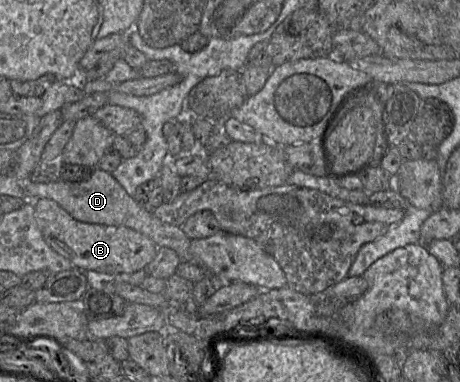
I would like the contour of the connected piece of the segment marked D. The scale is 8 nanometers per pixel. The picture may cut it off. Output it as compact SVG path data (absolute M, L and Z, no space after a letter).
M96 167L89 179L80 182L57 180L36 183L28 179L21 183L28 200L52 199L80 222L131 228L150 238L158 247L168 247L176 251L183 261L193 262L190 255L191 239L182 228L163 222L152 211L138 204L109 172Z

